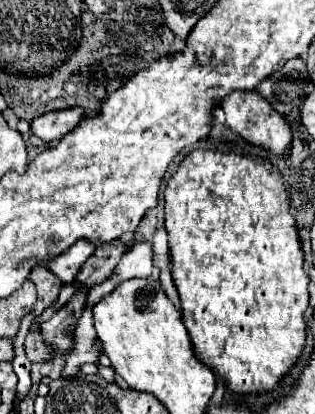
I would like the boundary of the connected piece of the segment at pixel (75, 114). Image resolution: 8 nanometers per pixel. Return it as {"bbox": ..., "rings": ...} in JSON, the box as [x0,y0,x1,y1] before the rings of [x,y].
{"bbox":[31,109,83,143],"rings":[[[63,109],[39,115],[31,121],[31,131],[45,143],[57,143],[63,135],[75,129],[75,125],[83,119],[83,109]]]}

